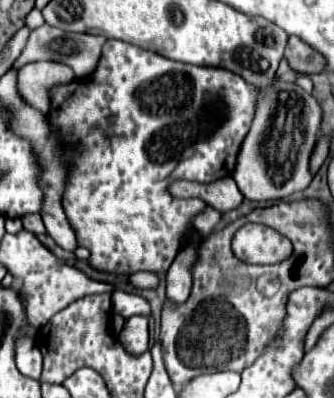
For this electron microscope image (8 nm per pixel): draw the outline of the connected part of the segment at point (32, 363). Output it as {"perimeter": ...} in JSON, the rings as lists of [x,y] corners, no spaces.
{"perimeter":[[[20,336],[16,340],[16,366],[24,376],[40,380],[42,352],[36,346],[36,340],[32,336]]]}

